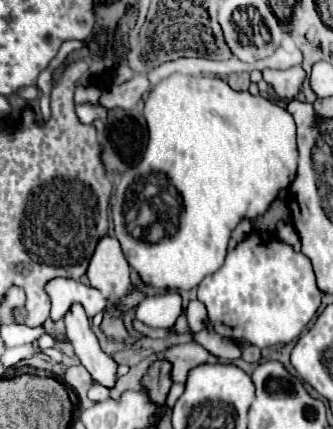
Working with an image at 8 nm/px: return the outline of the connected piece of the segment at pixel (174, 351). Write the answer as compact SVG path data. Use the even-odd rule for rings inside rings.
M186 343L186 345L174 345L168 347L162 355L164 361L170 363L170 379L172 383L182 383L186 379L186 373L196 367L202 365L206 361L216 361L214 355L210 355L204 347L200 347L198 343Z

